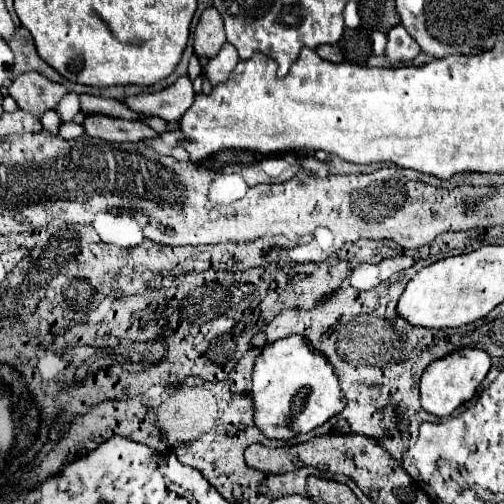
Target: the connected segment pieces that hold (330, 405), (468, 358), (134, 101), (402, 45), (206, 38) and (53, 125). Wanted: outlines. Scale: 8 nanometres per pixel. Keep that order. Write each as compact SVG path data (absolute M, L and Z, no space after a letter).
M291 335L265 345L253 365L253 421L267 439L291 439L327 423L343 411L345 397L335 377L333 365L317 353L301 335Z
M469 347L453 351L451 355L433 361L421 377L421 405L423 405L423 409L431 415L437 415L437 417L449 417L459 405L463 405L465 401L469 401L475 395L479 383L489 373L489 367L491 367L489 355L481 349L469 349Z
M181 75L175 83L171 83L167 89L157 93L141 93L123 99L123 103L137 113L161 117L165 121L179 121L181 115L191 107L193 103L193 85L189 75Z
M403 25L393 27L387 33L387 37L389 37L389 41L387 41L387 47L385 47L383 57L387 61L391 61L391 63L401 63L401 61L409 63L409 61L413 61L421 53L417 41L411 39L411 35L405 31Z
M215 7L203 11L197 27L195 27L195 53L197 57L215 57L219 49L225 45L225 29L223 19Z
M45 111L45 115L41 115L41 125L49 131L49 133L57 133L59 125L61 125L61 119L57 117L55 111Z

